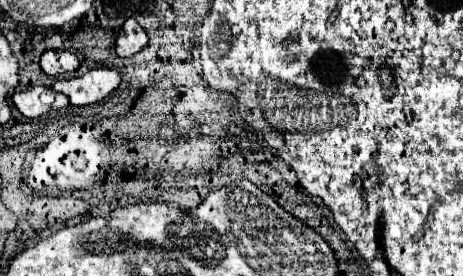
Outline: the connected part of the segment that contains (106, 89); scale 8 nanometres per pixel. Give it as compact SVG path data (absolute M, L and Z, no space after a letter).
M90 70L84 76L56 80L52 86L56 92L70 98L70 104L84 106L106 98L120 86L120 74L116 70Z

